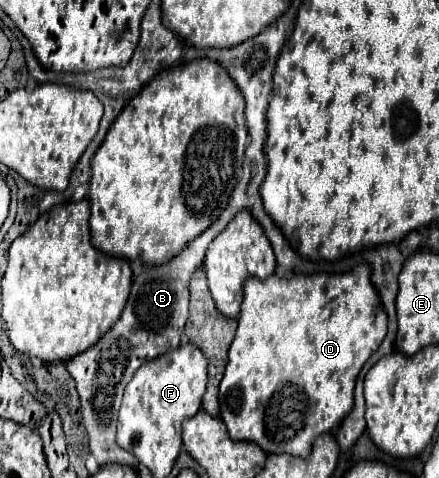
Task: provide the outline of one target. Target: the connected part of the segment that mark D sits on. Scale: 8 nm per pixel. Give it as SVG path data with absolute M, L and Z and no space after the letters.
M361 264L361 266L357 266L349 272L333 274L333 276L329 276L329 274L291 274L291 276L271 274L265 280L261 280L257 276L247 278L247 282L243 284L243 304L241 304L241 312L239 312L239 326L237 326L233 344L229 348L227 368L225 368L225 376L221 380L221 388L219 388L219 404L221 404L221 414L219 416L225 422L233 440L255 442L267 454L275 452L275 454L291 454L291 456L305 458L311 452L311 446L313 446L315 438L329 432L337 424L341 424L341 420L353 410L353 388L355 388L357 374L367 364L371 354L381 346L381 342L387 334L387 314L381 306L377 290L371 282L371 274L373 274L371 266Z

